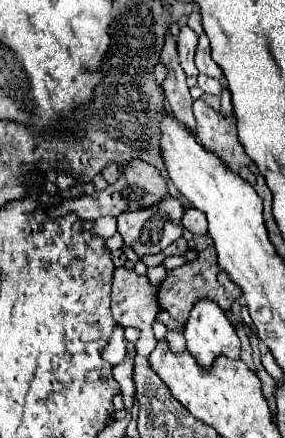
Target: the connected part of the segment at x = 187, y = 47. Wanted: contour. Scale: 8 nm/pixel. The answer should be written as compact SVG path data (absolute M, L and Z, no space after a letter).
M184 25L180 27L180 33L178 33L178 55L180 55L180 63L182 63L182 69L186 75L198 75L198 69L194 65L194 51L196 51L196 45L198 45L198 37L196 33Z

